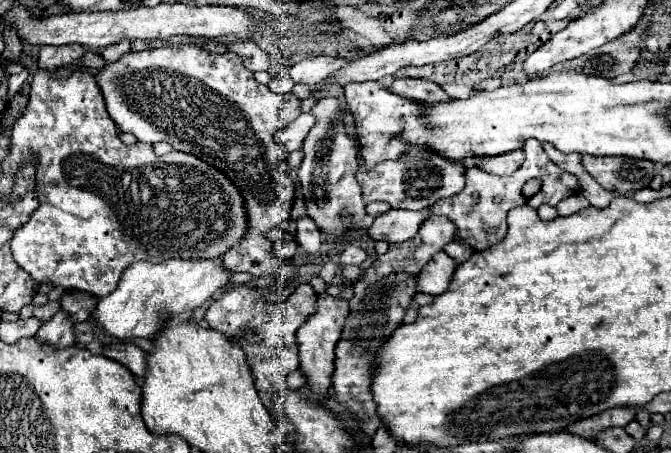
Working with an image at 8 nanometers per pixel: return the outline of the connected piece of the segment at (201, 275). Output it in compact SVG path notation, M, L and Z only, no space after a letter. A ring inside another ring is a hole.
M168 259L162 263L132 263L120 277L118 287L96 305L96 319L106 333L118 339L154 337L166 317L182 315L200 307L232 277L220 259Z

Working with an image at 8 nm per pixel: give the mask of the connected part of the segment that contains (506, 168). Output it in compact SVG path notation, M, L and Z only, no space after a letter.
M508 151L508 155L492 155L492 157L474 157L466 159L464 166L480 167L492 175L512 175L524 161L522 151Z

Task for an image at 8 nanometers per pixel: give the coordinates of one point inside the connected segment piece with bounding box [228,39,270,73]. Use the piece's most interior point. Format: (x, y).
(255, 59)

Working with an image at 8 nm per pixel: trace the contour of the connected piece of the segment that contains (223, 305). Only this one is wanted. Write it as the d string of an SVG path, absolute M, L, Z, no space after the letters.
M310 283L298 285L292 295L282 303L262 301L260 289L252 289L246 285L228 289L222 293L206 311L206 321L216 331L224 333L232 343L244 349L246 361L252 369L256 389L262 393L274 393L286 387L288 373L300 367L298 363L298 347L296 347L296 329L304 323L304 319L314 311L316 293Z

